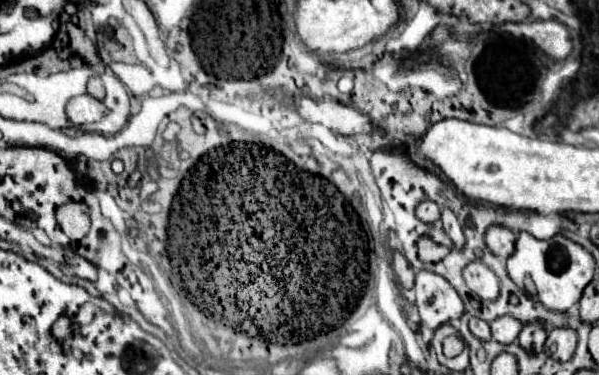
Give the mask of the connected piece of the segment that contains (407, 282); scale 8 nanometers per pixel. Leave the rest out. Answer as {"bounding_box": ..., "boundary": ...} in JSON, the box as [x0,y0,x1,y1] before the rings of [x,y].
{"bounding_box":[393,253,415,289],"boundary":[[[399,253],[393,255],[393,269],[395,269],[395,275],[401,283],[403,289],[411,289],[413,287],[413,281],[415,281],[415,273],[413,273],[413,267],[407,263],[407,259]]]}

